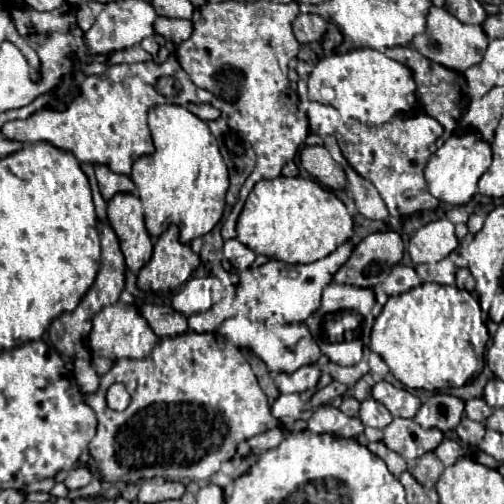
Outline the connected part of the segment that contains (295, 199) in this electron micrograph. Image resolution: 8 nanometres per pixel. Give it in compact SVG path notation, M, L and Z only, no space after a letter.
M276 177L256 183L250 191L236 233L236 239L256 255L298 265L320 261L336 251L340 243L346 243L354 235L354 219L346 205L314 179Z

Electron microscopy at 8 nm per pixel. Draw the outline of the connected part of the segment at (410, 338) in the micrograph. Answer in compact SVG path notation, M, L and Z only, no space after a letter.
M420 283L406 293L388 297L374 321L368 349L386 363L404 387L444 391L478 377L486 341L488 331L480 305L466 291L454 285Z

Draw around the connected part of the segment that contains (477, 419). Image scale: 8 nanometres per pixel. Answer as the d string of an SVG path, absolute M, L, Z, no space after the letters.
M468 399L466 401L466 417L472 419L474 423L484 425L484 419L488 419L490 413L492 413L492 409L484 403L484 399Z

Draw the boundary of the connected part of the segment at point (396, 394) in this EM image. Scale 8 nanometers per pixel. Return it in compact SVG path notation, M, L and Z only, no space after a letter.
M378 381L372 387L372 397L382 403L392 417L414 417L422 405L416 395L388 381Z

